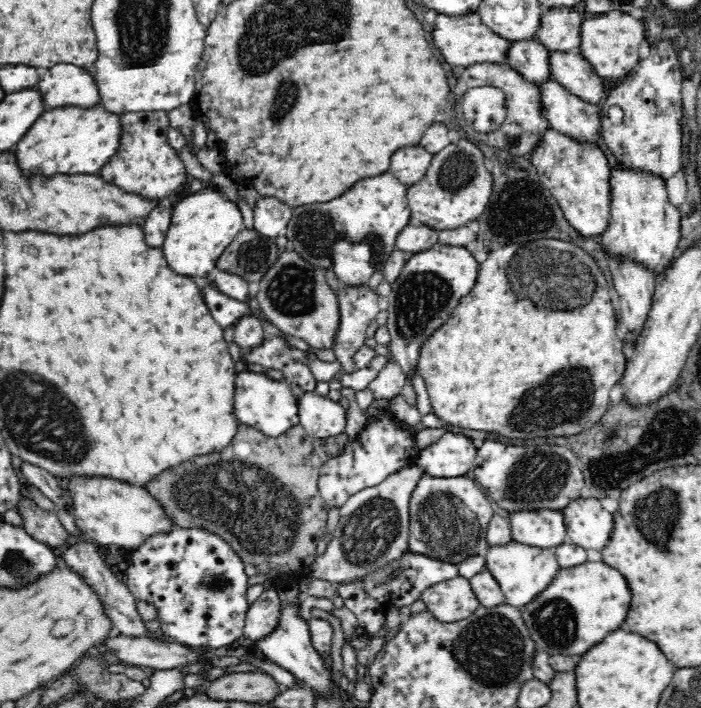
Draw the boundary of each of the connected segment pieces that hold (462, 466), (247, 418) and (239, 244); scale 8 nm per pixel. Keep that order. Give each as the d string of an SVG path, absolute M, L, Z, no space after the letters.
M446 431L440 440L419 450L416 464L433 479L468 475L475 466L476 445L459 432Z
M241 370L236 379L236 417L241 425L262 431L268 438L278 439L301 425L299 398L286 381L278 381L264 373Z
M244 228L217 260L217 269L238 275L246 282L261 282L280 254L273 238L264 236L255 228Z

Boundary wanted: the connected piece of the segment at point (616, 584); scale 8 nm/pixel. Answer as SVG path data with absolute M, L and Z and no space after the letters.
M588 561L580 566L560 569L554 584L521 611L539 650L548 655L583 656L592 646L602 642L604 636L626 622L630 602L632 590L628 580L616 568L604 561Z

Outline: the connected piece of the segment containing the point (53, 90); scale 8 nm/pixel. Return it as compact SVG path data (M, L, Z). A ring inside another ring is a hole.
M57 64L38 70L38 90L48 108L80 106L83 109L101 104L100 91L95 79L75 64Z

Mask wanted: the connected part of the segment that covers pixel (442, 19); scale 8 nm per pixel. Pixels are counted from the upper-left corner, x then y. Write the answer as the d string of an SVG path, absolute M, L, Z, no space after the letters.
M436 12L432 28L432 42L440 50L440 54L446 58L446 62L450 62L452 66L464 67L480 60L505 62L504 52L509 46L509 42L503 36L482 22L477 12L461 13L460 16L448 16Z

